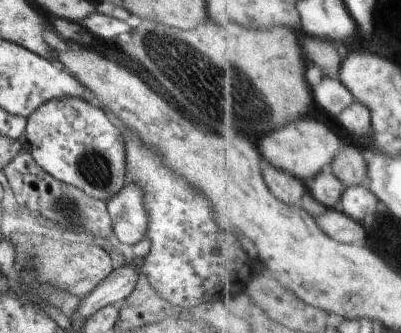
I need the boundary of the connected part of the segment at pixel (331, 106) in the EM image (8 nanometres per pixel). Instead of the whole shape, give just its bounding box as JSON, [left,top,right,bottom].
[311,75,354,116]

